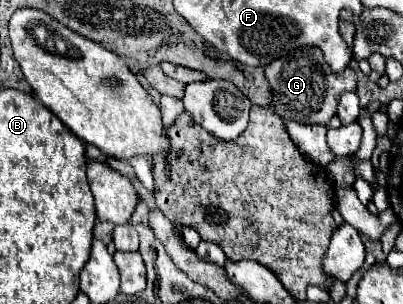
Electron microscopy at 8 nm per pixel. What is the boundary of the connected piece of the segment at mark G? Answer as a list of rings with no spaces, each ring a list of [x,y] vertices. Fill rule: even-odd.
[[[309,46],[293,50],[287,58],[277,58],[265,66],[265,78],[271,86],[271,106],[283,120],[321,126],[327,126],[335,116],[341,92],[357,88],[357,76],[351,68],[347,68],[343,74],[333,74],[323,60],[323,52]]]

